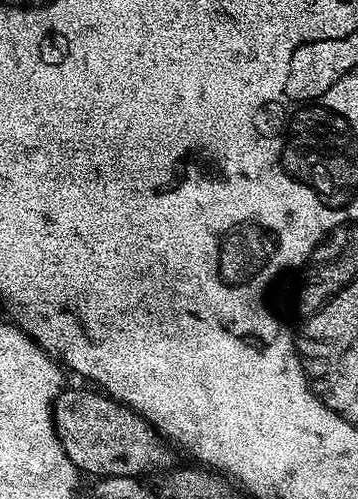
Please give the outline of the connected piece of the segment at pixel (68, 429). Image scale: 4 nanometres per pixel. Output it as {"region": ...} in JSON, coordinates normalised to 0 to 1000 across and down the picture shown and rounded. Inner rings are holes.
{"region":[[[176,776],[173,788],[148,806],[151,860],[168,878],[168,894],[179,894],[179,910],[201,918],[221,948],[240,952],[243,946],[254,958],[397,958],[405,946],[444,948],[489,928],[478,892],[405,838],[282,784],[240,778]]]}

